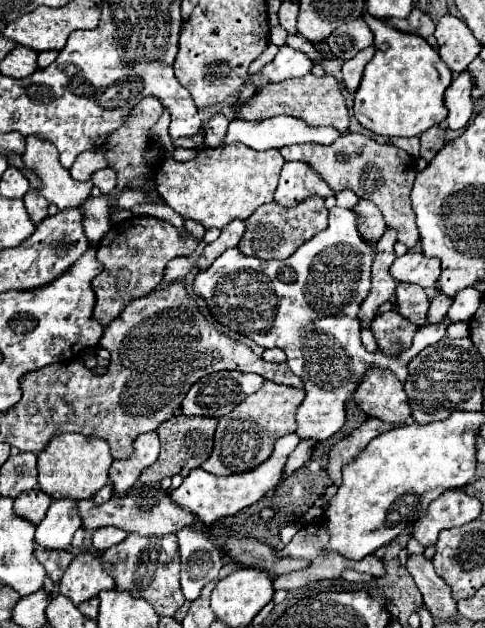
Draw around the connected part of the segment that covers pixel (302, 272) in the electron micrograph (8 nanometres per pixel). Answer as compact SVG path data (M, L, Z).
M333 207L333 209L329 211L329 227L327 227L325 231L317 233L317 235L315 235L313 239L309 239L307 243L303 243L289 259L285 259L285 261L261 261L261 259L257 259L257 257L241 255L241 251L239 251L237 247L235 247L235 249L227 249L221 257L217 257L217 259L213 261L213 265L211 265L209 269L199 271L199 275L195 277L195 281L193 281L193 285L191 285L193 293L207 303L211 317L215 317L215 321L217 321L219 325L223 325L223 327L227 327L227 329L231 329L231 331L235 331L235 333L239 333L239 335L245 335L245 337L253 339L259 347L279 347L279 349L283 349L283 351L287 353L289 369L303 381L303 387L305 387L305 393L307 393L305 401L303 401L303 403L299 405L299 409L297 409L297 431L295 431L295 433L297 433L301 439L323 441L323 439L329 439L333 433L337 433L337 431L343 427L343 423L345 423L345 403L353 397L355 389L359 387L361 377L365 377L365 373L367 373L369 367L377 365L377 367L381 367L381 369L391 369L393 375L395 375L399 381L405 381L405 377L407 377L407 363L417 356L423 347L433 345L433 343L437 343L437 341L441 341L441 339L445 337L445 327L443 327L443 325L423 327L423 329L419 329L419 333L415 335L411 349L403 351L398 357L389 357L389 355L385 355L380 351L370 353L363 347L363 343L361 343L361 321L357 319L357 315L359 315L359 309L361 309L361 303L363 303L365 295L369 295L373 259L375 259L375 245L363 239L361 231L359 231L359 227L357 227L357 213L353 213L353 211L349 211L349 209Z

